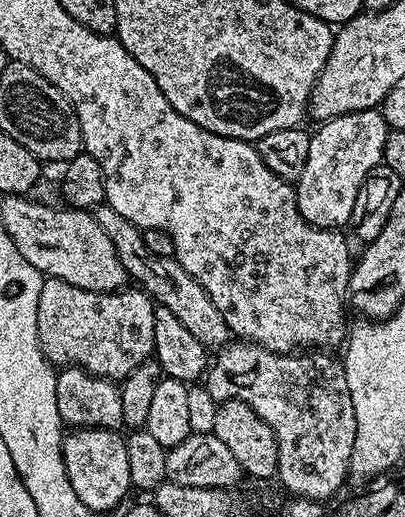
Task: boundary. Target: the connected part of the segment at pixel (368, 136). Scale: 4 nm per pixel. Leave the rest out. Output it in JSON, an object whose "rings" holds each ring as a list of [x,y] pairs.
{"rings":[[[379,109],[342,115],[320,122],[316,127],[319,128],[311,131],[305,170],[294,184],[297,209],[309,225],[343,229],[350,224],[353,205],[365,177],[383,162],[389,128]]]}

